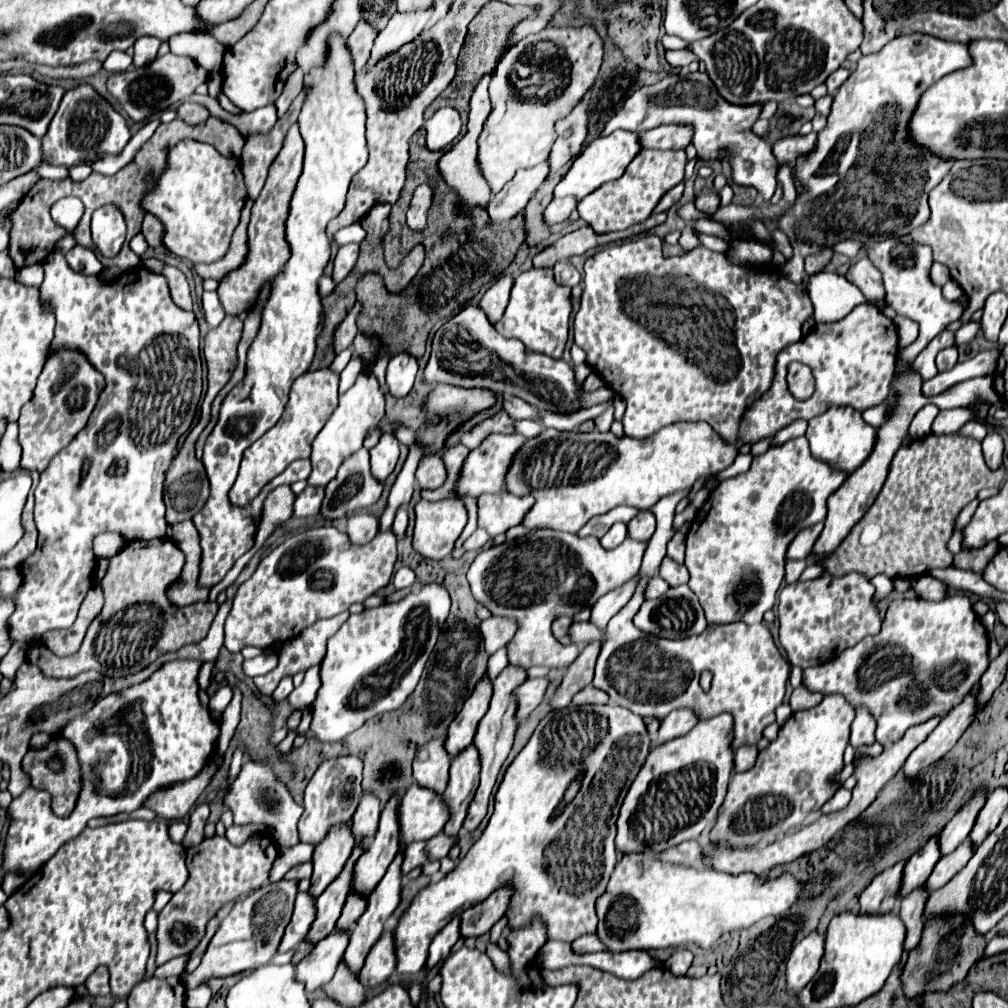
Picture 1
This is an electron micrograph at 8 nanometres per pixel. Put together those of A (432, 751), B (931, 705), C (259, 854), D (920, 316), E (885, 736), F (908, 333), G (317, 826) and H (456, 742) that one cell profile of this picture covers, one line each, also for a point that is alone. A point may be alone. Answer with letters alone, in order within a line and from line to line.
A
B E
C
D
F
G
H

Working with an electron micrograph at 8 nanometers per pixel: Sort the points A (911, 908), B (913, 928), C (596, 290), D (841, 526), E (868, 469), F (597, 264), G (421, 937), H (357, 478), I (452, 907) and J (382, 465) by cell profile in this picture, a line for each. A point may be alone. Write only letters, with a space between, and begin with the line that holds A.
A B
C F
D E
G I
H
J

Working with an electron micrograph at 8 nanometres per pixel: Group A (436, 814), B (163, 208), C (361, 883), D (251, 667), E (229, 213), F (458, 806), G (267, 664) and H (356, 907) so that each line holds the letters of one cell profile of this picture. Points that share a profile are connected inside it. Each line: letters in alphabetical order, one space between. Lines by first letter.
A
B E
C
D G
F
H

